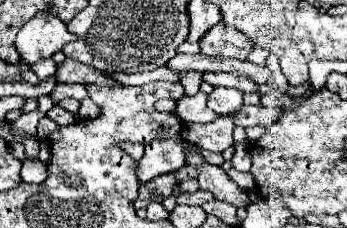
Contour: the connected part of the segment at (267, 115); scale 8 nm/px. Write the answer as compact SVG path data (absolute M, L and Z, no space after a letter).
M258 104L258 106L242 106L240 112L236 112L236 126L254 126L254 124L264 124L264 126L270 126L270 124L276 124L280 120L280 110L276 108L266 108L264 104Z

